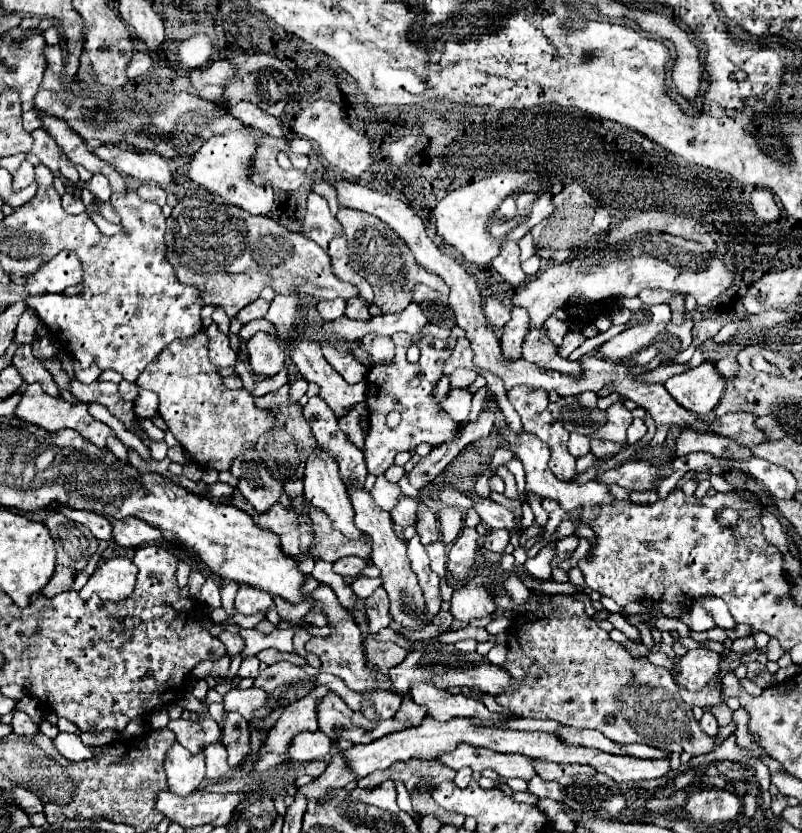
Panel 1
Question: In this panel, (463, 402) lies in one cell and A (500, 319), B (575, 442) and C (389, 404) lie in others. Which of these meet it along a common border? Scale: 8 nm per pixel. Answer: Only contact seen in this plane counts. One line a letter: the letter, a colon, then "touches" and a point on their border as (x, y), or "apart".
A: apart
B: apart
C: touches (446, 414)

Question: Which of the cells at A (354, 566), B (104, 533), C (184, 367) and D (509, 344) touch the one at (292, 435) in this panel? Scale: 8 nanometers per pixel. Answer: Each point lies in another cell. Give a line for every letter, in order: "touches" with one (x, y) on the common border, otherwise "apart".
A: apart
B: apart
C: touches (273, 422)
D: apart

